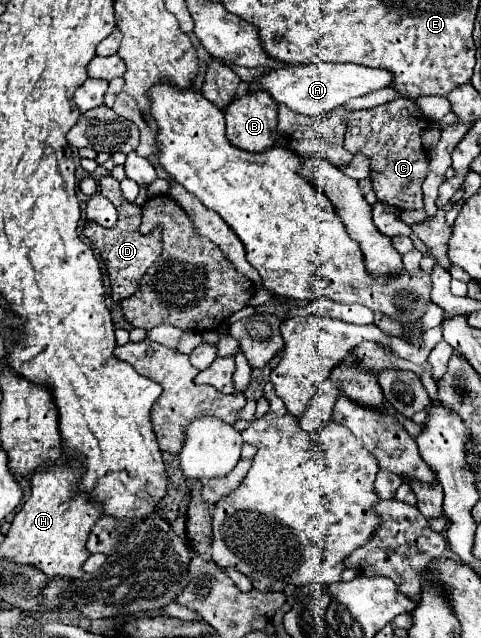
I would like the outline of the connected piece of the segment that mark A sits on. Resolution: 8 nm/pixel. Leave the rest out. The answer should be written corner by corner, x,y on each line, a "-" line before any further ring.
306,64
292,68
270,70
258,82
252,82
250,90
266,90
274,100
286,104
290,110
304,116
320,116
330,110
344,106
350,98
360,98
370,92
390,86
394,80
392,72
380,68
368,68
358,64

